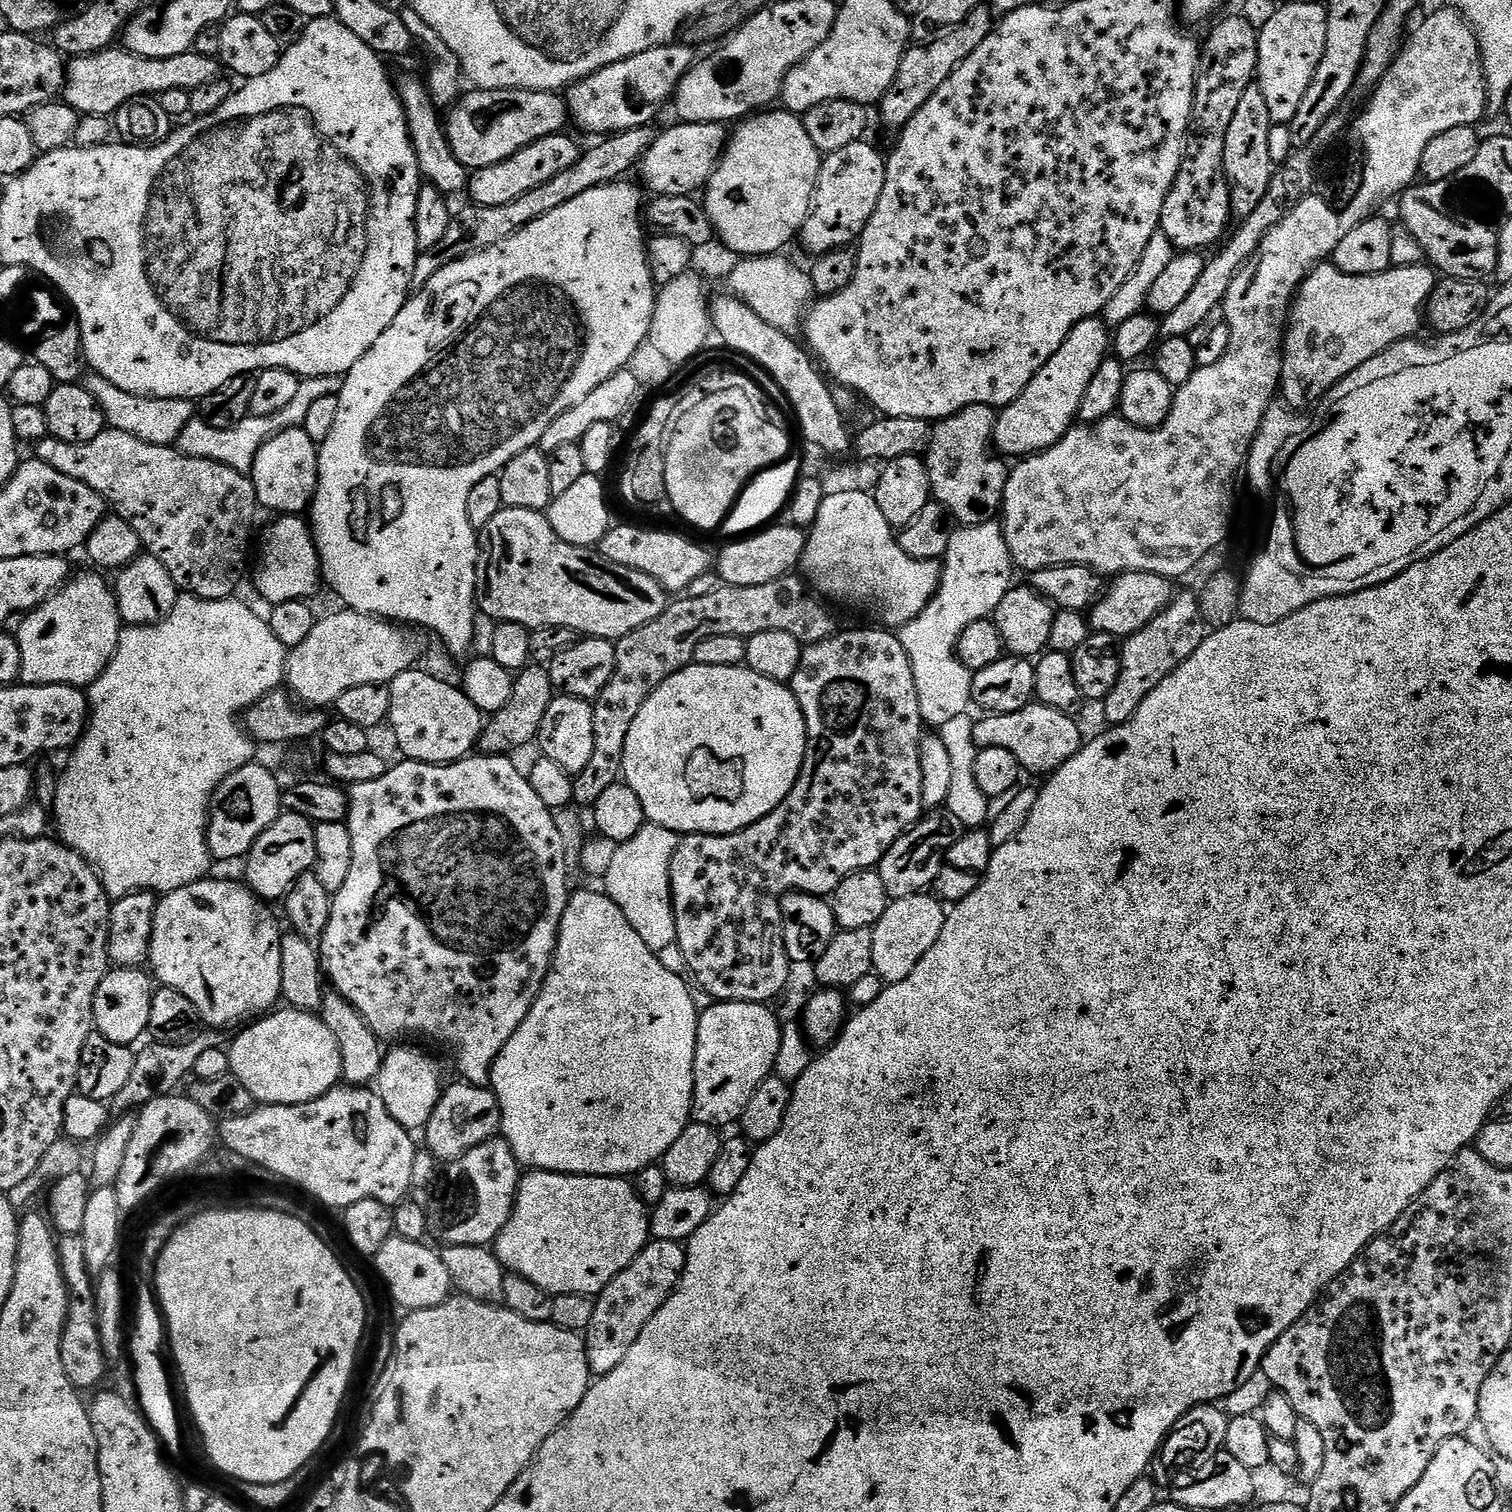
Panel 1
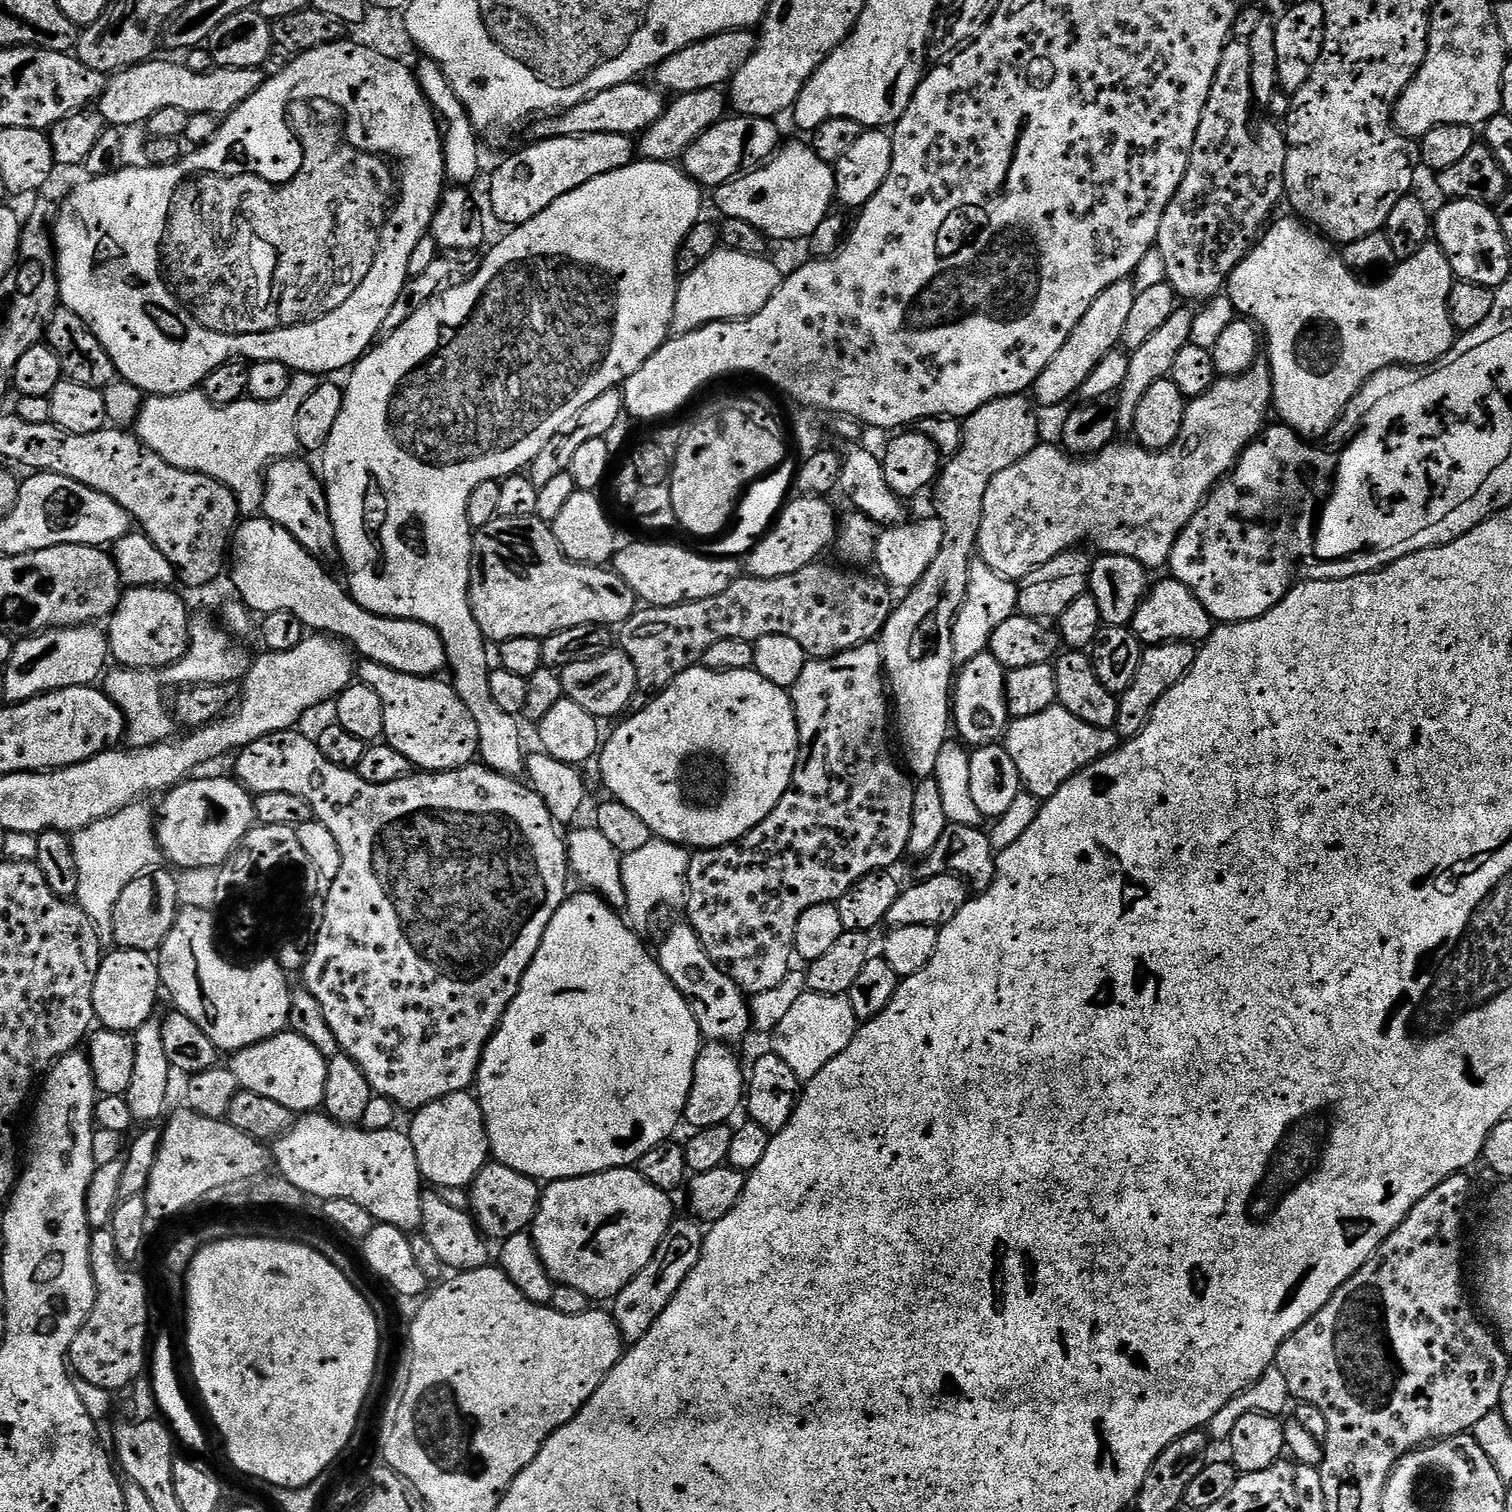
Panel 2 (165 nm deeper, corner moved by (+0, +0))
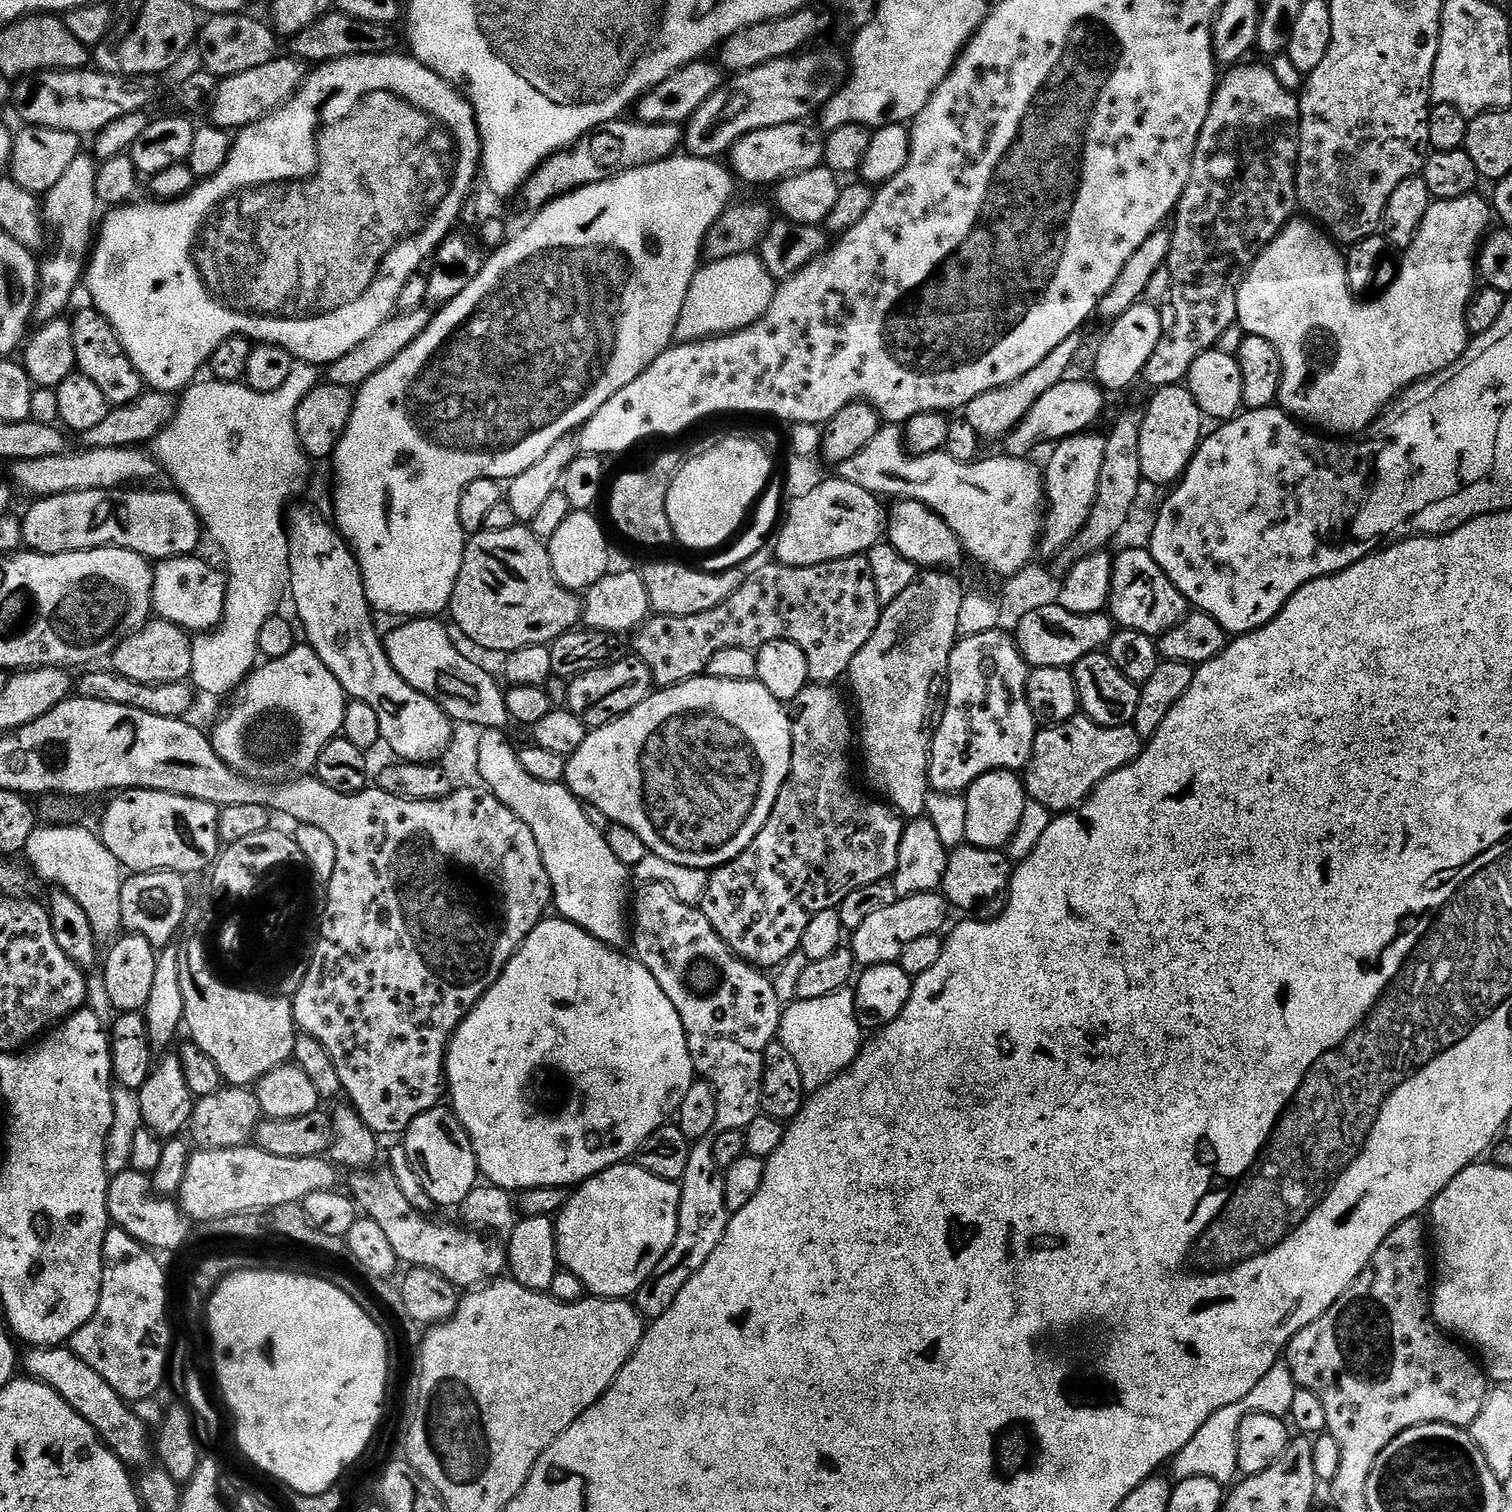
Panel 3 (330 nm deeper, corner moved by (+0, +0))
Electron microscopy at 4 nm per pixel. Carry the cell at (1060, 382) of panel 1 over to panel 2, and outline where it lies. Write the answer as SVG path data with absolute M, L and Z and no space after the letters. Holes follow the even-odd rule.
M1131 279L1119 280L1117 284L1110 285L1094 302L1074 326L1074 330L1058 354L1044 367L1034 385L1034 400L1040 404L1060 404L1067 396L1076 396L1080 387L1090 378L1090 370L1102 362L1108 352L1113 351L1122 341L1122 330L1126 324L1126 317L1134 306L1137 291ZM1040 403L1040 404L1039 404Z

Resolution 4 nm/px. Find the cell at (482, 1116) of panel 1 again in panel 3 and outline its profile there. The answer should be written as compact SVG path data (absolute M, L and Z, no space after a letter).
M437 1106L418 1114L414 1122L402 1134L402 1143L406 1154L410 1154L410 1166L422 1182L422 1190L430 1194L433 1205L455 1209L459 1206L472 1188L478 1184L478 1169L474 1146L470 1134L448 1106Z

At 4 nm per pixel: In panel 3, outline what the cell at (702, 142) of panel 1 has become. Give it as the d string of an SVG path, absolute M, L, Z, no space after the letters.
M812 122L770 126L766 130L754 130L754 134L743 136L732 147L730 159L730 171L737 181L775 186L790 176L797 176L823 165L824 136L821 129Z

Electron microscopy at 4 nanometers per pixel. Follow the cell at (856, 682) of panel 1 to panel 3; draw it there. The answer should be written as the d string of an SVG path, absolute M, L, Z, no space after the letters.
M809 683L808 687L802 690L802 694L798 694L798 698L790 701L792 761L790 762L790 774L774 802L774 810L762 826L762 830L758 830L754 842L750 842L750 846L746 846L746 850L742 850L742 854L738 854L738 858L726 862L721 868L711 869L708 878L706 894L702 901L702 911L706 914L710 926L714 926L714 930L720 935L722 942L726 942L726 946L734 955L761 970L775 970L786 963L792 954L800 951L802 934L806 934L806 926L810 926L810 918L815 912L831 908L839 909L842 901L850 894L854 894L854 890L858 890L862 886L870 886L879 880L889 879L898 866L898 846L902 842L905 821L900 813L885 803L883 799L871 800L866 793L856 789L856 784L852 781L852 764L848 761L848 751L851 750L852 744L854 748L854 720L852 724L851 718L848 717L848 708L844 705L843 698L835 692L836 690L835 687L826 684Z

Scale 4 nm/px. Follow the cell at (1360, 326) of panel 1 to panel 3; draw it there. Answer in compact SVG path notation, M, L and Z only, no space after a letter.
M1480 194L1433 202L1430 210L1426 210L1426 218L1422 218L1422 226L1418 226L1418 234L1414 238L1414 242L1403 253L1404 261L1400 264L1400 273L1397 274L1396 281L1385 290L1384 296L1378 297L1373 304L1359 304L1356 301L1359 299L1348 289L1348 265L1345 253L1323 231L1308 218L1289 220L1288 225L1256 257L1236 295L1236 319L1244 328L1245 333L1249 336L1266 338L1266 342L1270 342L1270 346L1274 346L1274 350L1278 350L1278 358L1282 362L1279 407L1297 421L1303 422L1321 433L1331 434L1336 438L1352 438L1355 437L1352 436L1355 432L1364 432L1368 427L1371 429L1401 392L1405 392L1422 380L1427 380L1430 376L1447 373L1453 366L1459 365L1460 359L1464 356L1470 343L1470 337L1466 330L1466 306L1478 287L1478 253L1481 244L1484 243L1484 237L1493 227L1492 220L1494 224L1494 209L1485 197L1484 200L1480 197Z

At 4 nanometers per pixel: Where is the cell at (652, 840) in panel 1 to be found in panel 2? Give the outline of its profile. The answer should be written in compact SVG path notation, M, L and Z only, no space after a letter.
M659 838L646 842L646 846L641 846L639 850L627 853L621 859L623 907L628 908L628 912L626 911L627 919L637 929L646 927L651 922L652 915L663 904L676 904L679 900L681 903L685 899L689 859L689 853L681 845L671 844L670 841Z

